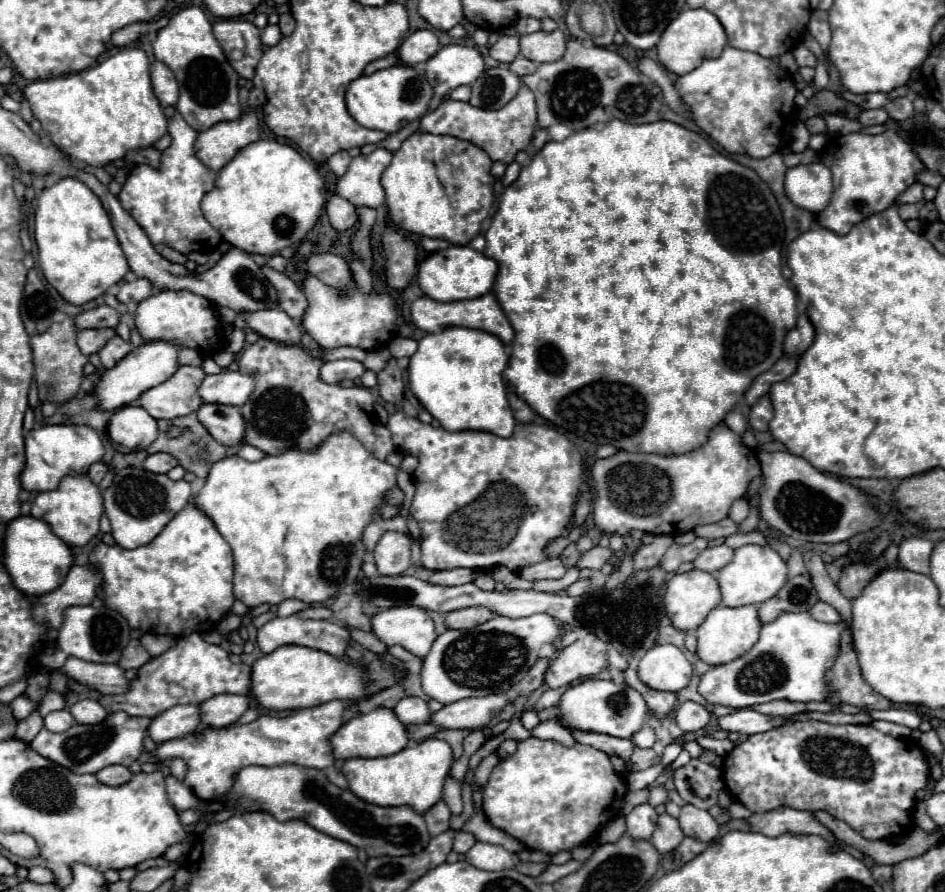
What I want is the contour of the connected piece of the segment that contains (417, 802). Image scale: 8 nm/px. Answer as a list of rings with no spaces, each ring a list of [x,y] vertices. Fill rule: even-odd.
[[[427,738],[417,746],[409,746],[393,756],[385,758],[351,758],[343,764],[343,774],[349,782],[349,790],[377,806],[409,806],[417,814],[425,814],[443,798],[443,784],[453,764],[451,748],[445,740]]]

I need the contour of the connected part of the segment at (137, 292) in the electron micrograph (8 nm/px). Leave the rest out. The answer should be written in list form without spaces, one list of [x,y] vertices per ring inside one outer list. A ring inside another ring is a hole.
[[[137,278],[137,280],[131,280],[131,282],[123,282],[119,292],[117,292],[117,300],[127,304],[127,302],[141,302],[145,298],[149,298],[153,294],[153,286],[149,280],[143,280],[143,278]]]

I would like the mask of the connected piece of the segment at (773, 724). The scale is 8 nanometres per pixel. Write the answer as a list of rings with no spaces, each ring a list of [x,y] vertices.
[[[743,708],[733,714],[717,718],[717,726],[725,732],[739,732],[745,736],[757,734],[757,732],[767,732],[771,728],[777,728],[783,724],[783,718],[769,718],[765,714],[759,714],[753,708]]]

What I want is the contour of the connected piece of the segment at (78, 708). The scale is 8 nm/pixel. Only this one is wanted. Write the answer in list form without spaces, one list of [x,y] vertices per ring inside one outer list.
[[[81,700],[69,708],[71,716],[75,718],[77,724],[101,724],[107,718],[107,712],[97,700]]]

